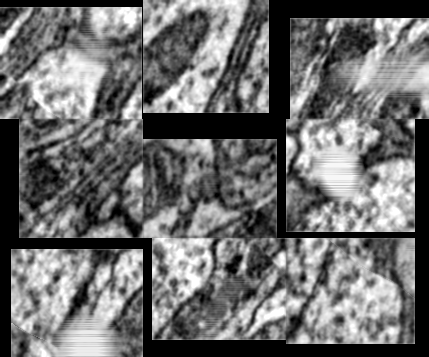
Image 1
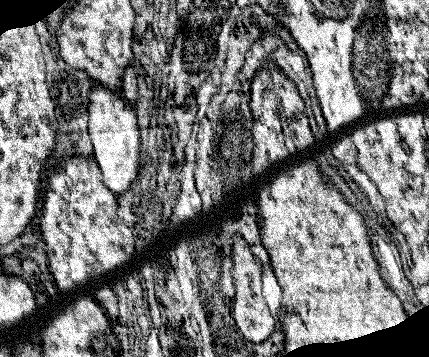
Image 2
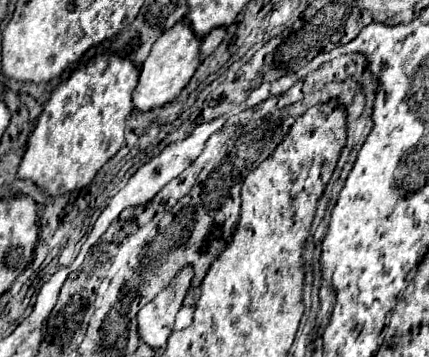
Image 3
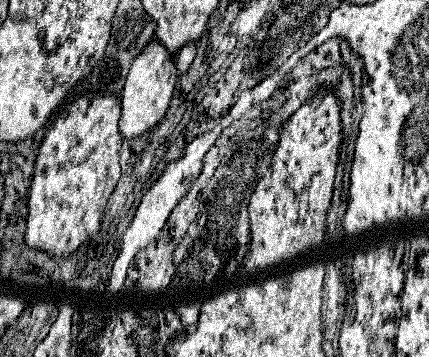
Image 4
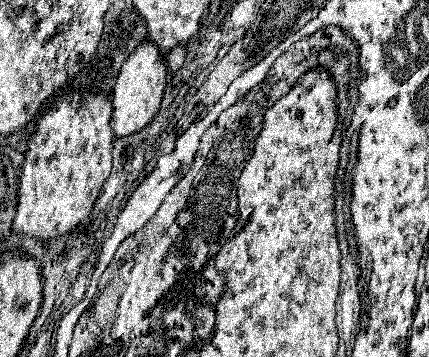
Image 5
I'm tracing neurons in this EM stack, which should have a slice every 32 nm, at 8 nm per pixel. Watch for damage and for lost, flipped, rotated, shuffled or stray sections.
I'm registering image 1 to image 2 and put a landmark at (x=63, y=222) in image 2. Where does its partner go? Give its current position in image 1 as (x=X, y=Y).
(x=355, y=138)

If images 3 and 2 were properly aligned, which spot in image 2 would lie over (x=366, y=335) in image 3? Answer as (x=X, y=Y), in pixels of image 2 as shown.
(x=423, y=184)

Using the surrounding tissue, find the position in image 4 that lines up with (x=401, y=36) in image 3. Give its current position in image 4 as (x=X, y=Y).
(x=370, y=15)

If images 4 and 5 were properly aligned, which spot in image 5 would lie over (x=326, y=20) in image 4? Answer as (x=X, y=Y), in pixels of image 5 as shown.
(x=316, y=14)

